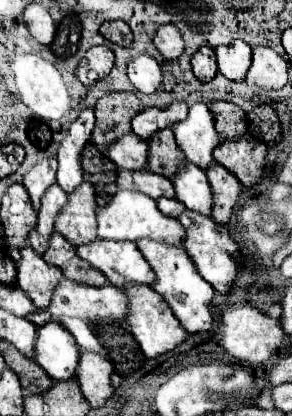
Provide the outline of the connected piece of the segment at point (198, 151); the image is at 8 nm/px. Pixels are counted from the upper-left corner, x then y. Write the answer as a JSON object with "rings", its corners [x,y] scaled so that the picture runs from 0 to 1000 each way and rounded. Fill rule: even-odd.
{"rings":[[[654,250],[640,284],[592,298],[586,313],[599,322],[613,356],[654,394],[702,404],[729,389],[729,356],[743,356],[757,332],[729,303],[729,279],[709,250]]]}

